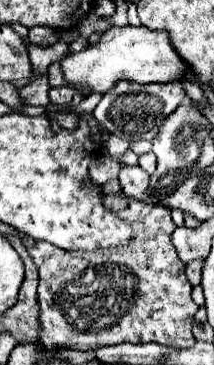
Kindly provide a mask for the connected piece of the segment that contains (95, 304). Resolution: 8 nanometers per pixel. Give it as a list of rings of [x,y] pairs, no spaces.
[[[124,193],[122,195],[106,195],[106,207],[114,209],[122,219],[126,219],[130,225],[132,225],[132,233],[134,233],[134,239],[130,241],[130,245],[126,247],[110,247],[110,249],[96,249],[96,251],[60,251],[58,247],[46,243],[46,241],[34,241],[30,237],[26,237],[22,243],[26,245],[30,257],[34,259],[34,263],[38,265],[38,271],[40,271],[40,285],[38,285],[38,303],[40,303],[40,323],[42,323],[42,331],[40,331],[40,343],[48,349],[52,347],[62,347],[62,345],[68,345],[68,347],[78,347],[78,349],[98,349],[98,347],[104,347],[104,345],[118,345],[118,343],[158,343],[158,345],[166,345],[166,347],[178,347],[178,349],[188,349],[196,343],[194,335],[192,335],[192,317],[194,313],[198,311],[198,305],[194,303],[190,291],[192,291],[192,285],[188,283],[186,275],[184,275],[184,263],[178,259],[176,255],[176,249],[172,245],[172,231],[176,229],[172,217],[170,217],[170,209],[168,207],[154,207],[154,205],[146,205],[142,201],[136,201],[136,199],[130,199],[126,197]]]

